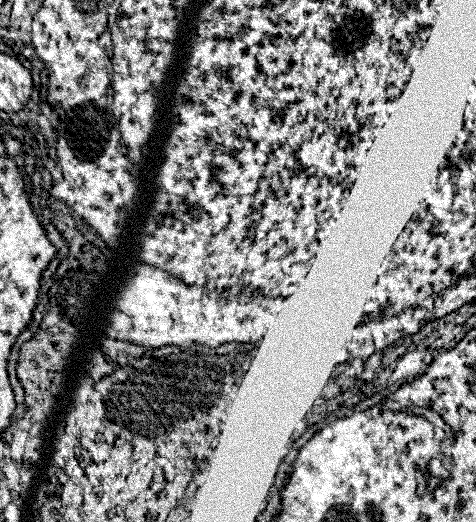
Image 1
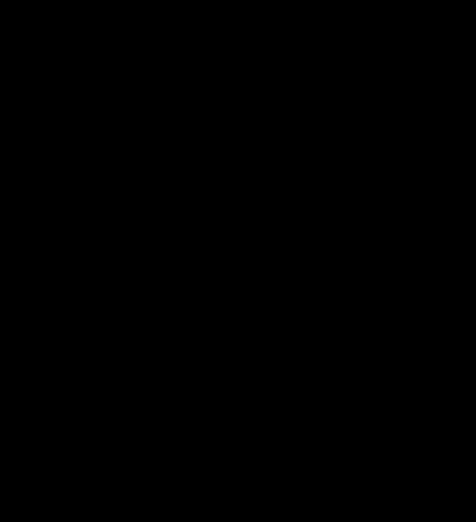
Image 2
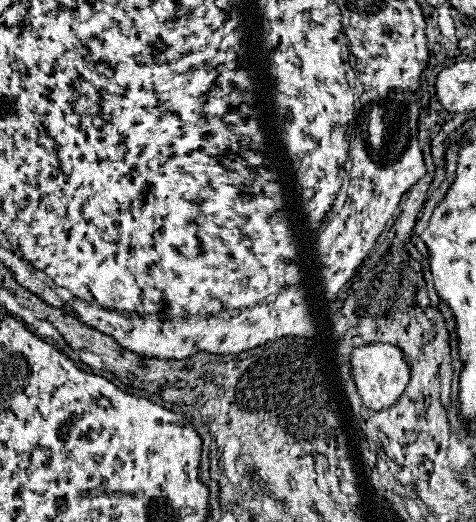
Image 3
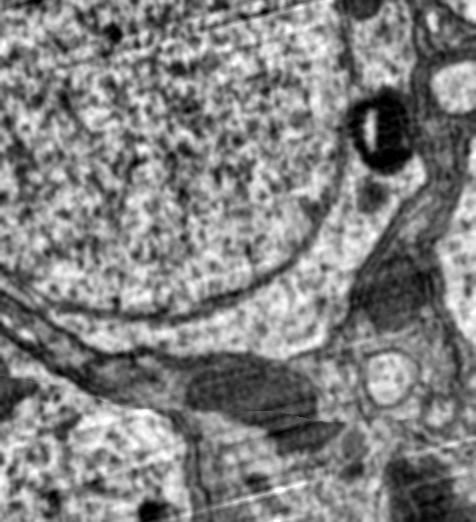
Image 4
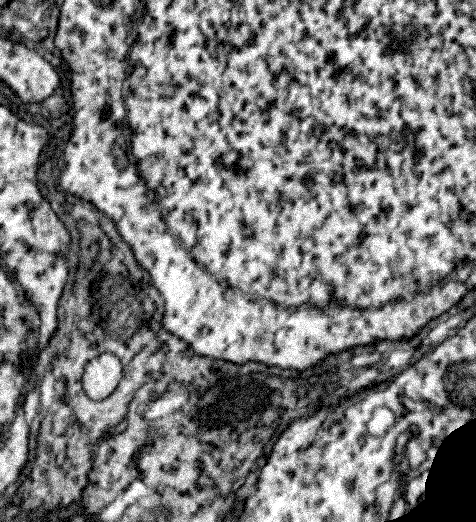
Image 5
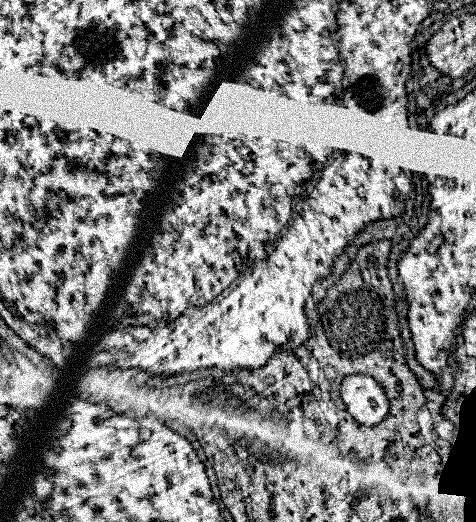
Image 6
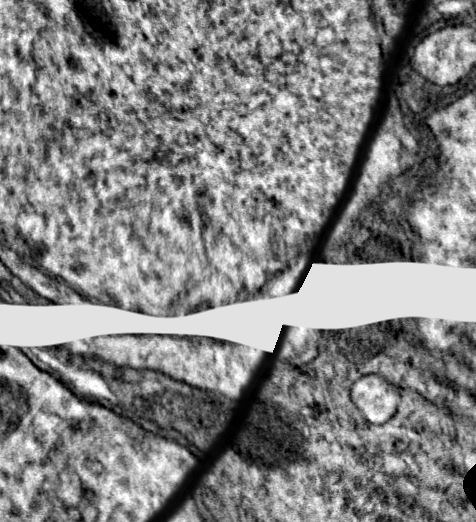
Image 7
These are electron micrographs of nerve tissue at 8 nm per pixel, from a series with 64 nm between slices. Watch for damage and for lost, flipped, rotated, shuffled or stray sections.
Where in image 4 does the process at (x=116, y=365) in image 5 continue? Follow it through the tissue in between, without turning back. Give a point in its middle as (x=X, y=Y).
(x=392, y=374)

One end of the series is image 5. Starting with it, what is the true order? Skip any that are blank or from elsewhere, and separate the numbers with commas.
5, 6, 7, 1, 3, 4

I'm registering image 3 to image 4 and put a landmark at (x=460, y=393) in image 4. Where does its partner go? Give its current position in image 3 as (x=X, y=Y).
(x=459, y=400)

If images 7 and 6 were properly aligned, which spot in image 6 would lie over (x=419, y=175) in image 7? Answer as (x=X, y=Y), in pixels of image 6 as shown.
(x=411, y=225)

